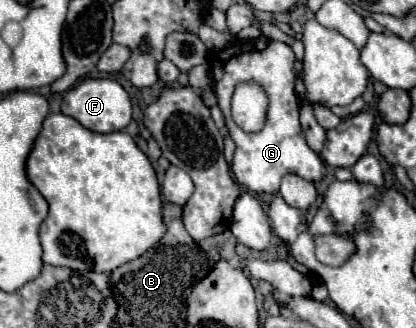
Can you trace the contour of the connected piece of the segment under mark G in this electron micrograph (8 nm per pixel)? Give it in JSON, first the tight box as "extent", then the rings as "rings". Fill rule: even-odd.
{"extent":[210,42,324,194],"rings":[[[234,42],[224,46],[222,50],[214,50],[210,56],[210,70],[214,82],[214,94],[218,98],[218,106],[224,112],[226,126],[230,130],[230,138],[236,144],[232,158],[232,172],[236,180],[252,192],[268,192],[274,194],[280,188],[280,180],[284,174],[298,174],[306,180],[320,180],[324,176],[324,162],[320,156],[306,144],[304,132],[298,122],[298,96],[294,92],[294,52],[284,42],[266,42],[264,52],[256,50],[254,42]],[[240,82],[256,82],[268,96],[266,122],[258,132],[244,132],[232,120],[232,96]]]}

